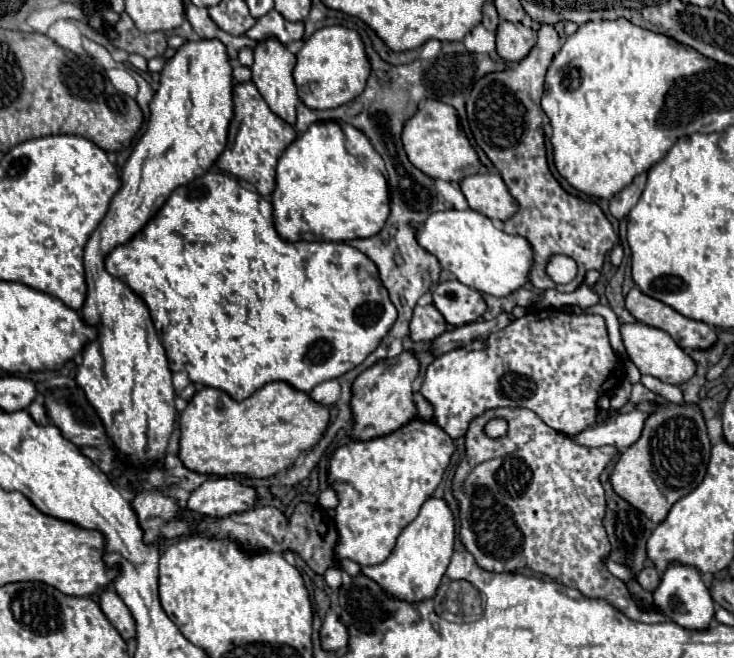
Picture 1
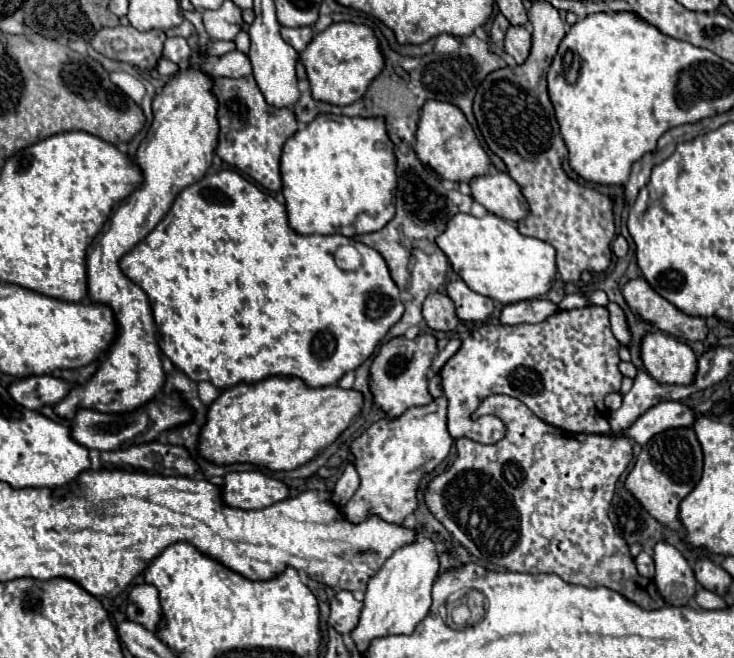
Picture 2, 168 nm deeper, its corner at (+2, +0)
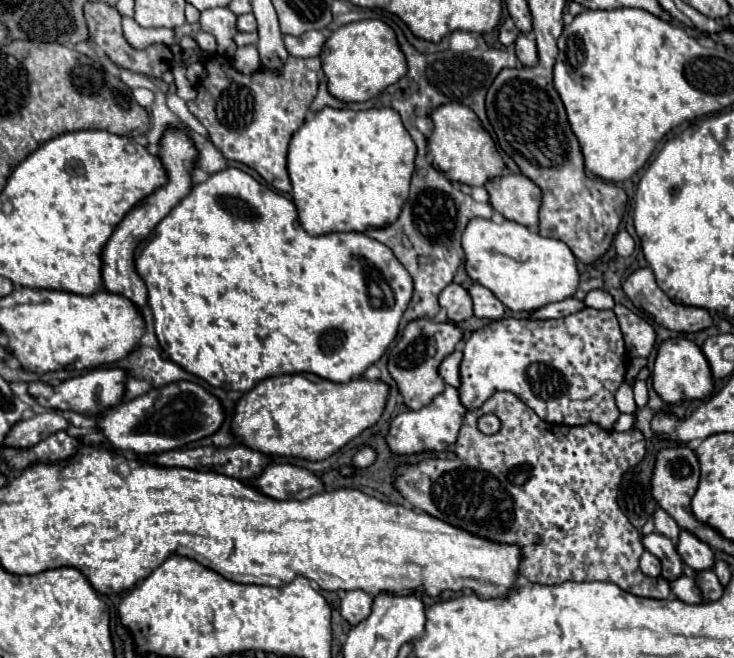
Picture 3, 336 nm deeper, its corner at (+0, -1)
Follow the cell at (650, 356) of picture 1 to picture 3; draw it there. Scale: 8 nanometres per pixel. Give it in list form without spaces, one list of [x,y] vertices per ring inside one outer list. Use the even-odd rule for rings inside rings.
[[[669,338],[661,342],[653,366],[653,386],[667,404],[677,404],[681,400],[701,400],[709,396],[713,390],[713,378],[701,348],[687,338]]]

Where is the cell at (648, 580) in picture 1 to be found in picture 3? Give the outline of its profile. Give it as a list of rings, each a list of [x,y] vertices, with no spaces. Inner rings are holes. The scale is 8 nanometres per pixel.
[[[645,550],[643,556],[641,556],[641,570],[647,576],[659,576],[661,574],[661,564],[659,564],[659,560],[651,552]]]

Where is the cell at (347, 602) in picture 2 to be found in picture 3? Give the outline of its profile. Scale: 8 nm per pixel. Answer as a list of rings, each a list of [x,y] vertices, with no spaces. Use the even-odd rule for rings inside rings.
[[[363,590],[347,592],[341,598],[341,616],[343,616],[345,622],[355,626],[355,624],[363,622],[369,616],[371,604],[373,604],[373,598],[369,594],[365,594]]]

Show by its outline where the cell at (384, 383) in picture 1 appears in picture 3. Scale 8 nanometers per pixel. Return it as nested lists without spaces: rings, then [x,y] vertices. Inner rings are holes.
[[[427,318],[413,320],[403,328],[403,336],[399,342],[389,350],[389,360],[387,360],[387,370],[391,378],[395,380],[399,394],[403,396],[403,404],[411,410],[419,410],[427,406],[437,394],[443,392],[445,382],[437,374],[437,368],[441,360],[451,354],[457,346],[457,342],[463,338],[463,332],[457,324],[451,322],[441,322],[435,324]]]

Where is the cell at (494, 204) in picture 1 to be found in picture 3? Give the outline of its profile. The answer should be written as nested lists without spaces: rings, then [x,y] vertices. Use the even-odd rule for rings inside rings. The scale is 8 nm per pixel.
[[[509,174],[493,178],[485,184],[489,204],[507,220],[537,228],[537,214],[541,206],[541,190],[523,174]]]

